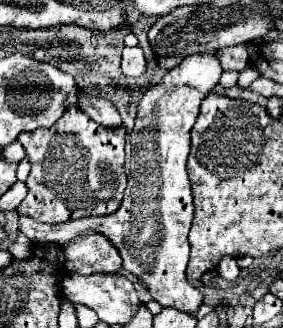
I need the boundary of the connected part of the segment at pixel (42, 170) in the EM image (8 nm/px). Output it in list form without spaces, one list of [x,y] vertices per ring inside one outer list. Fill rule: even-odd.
[[[68,109],[68,113],[64,113],[64,117],[52,129],[20,133],[18,141],[24,145],[26,155],[30,157],[32,171],[26,179],[28,195],[20,203],[18,213],[40,223],[66,223],[86,215],[114,213],[120,207],[126,189],[124,135],[124,127],[104,129],[78,109]],[[88,199],[94,199],[94,211],[68,209]]]

